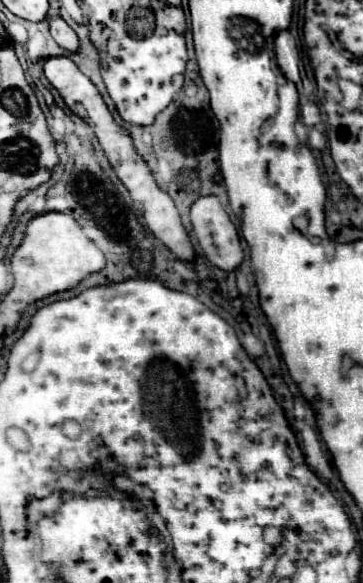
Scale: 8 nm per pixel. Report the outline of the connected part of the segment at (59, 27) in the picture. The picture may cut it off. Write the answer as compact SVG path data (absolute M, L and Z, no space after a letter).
M53 17L49 21L49 29L51 29L51 35L53 35L53 39L57 41L59 47L63 47L63 49L67 49L71 53L79 51L79 37L77 37L77 33L61 17Z

